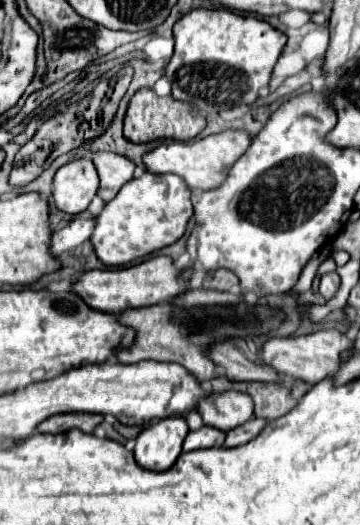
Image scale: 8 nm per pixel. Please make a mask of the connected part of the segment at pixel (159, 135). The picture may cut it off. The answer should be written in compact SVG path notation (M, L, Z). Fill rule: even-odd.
M142 88L132 96L124 118L124 136L134 144L146 144L154 140L188 142L196 138L204 128L206 128L206 118L198 112L194 104L172 100L172 96L160 98L154 90L148 90L148 88Z

